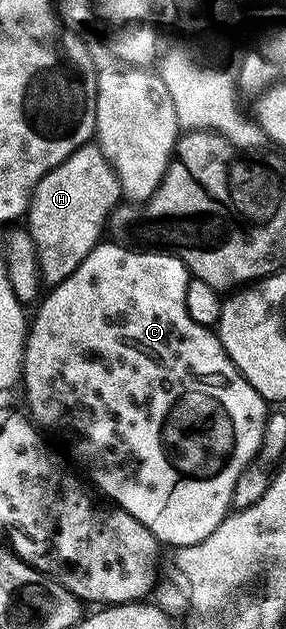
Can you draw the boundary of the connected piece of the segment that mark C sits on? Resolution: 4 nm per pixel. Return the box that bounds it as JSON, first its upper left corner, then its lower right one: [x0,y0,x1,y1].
[25,240,267,548]

